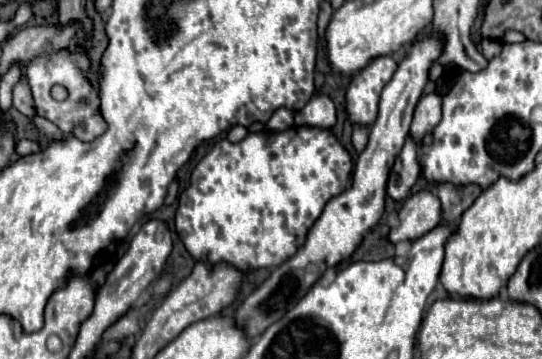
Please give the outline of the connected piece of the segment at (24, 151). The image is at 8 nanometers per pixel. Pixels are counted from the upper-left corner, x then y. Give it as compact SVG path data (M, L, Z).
M23 139L16 144L16 152L21 156L39 153L41 150L42 148L37 142L28 139Z

